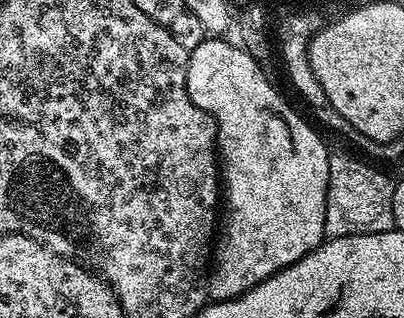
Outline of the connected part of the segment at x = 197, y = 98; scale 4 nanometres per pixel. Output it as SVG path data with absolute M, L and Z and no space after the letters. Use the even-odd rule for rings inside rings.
M206 38L195 46L189 53L189 65L187 66L187 92L191 102L199 106L204 112L213 115L213 121L217 123L217 146L219 153L219 176L223 181L223 227L219 232L219 239L215 244L215 255L211 260L211 271L209 273L209 300L234 300L242 296L247 290L259 286L267 278L271 278L279 270L299 262L311 250L315 250L326 239L325 234L325 210L323 205L327 202L327 182L329 181L329 158L330 149L325 149L321 136L273 89L271 81L265 77L262 65L244 51L236 43L228 44L225 38Z

